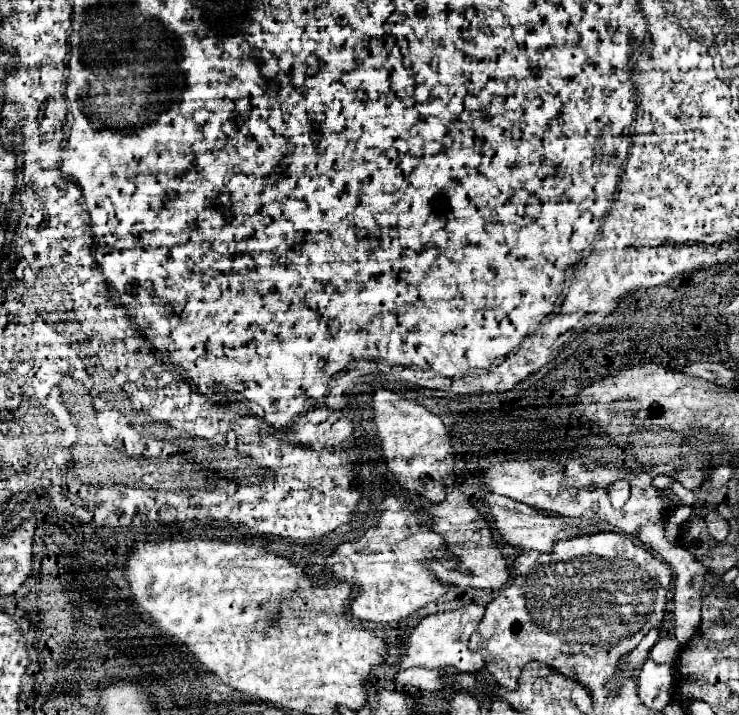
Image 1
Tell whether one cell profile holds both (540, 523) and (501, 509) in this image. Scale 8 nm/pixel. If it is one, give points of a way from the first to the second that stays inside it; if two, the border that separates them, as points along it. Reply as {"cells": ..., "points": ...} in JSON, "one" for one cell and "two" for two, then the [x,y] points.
{"cells":"one","points":[[520,523]]}

